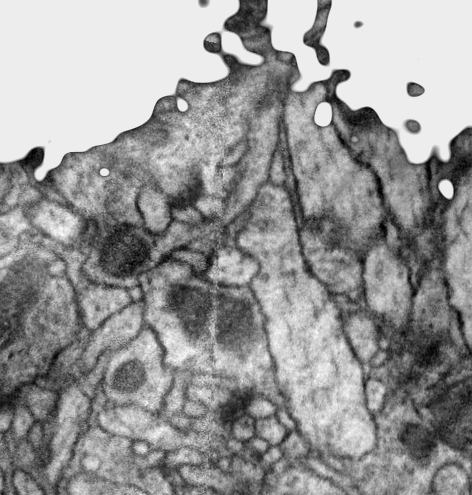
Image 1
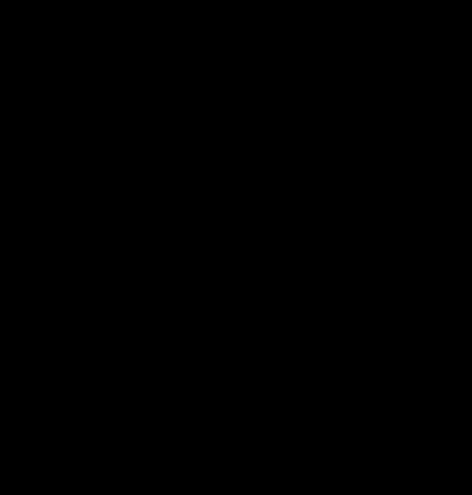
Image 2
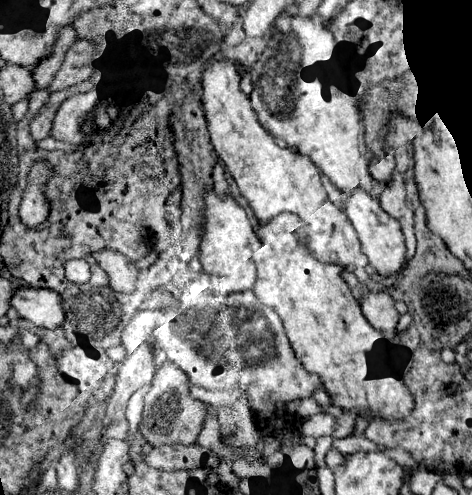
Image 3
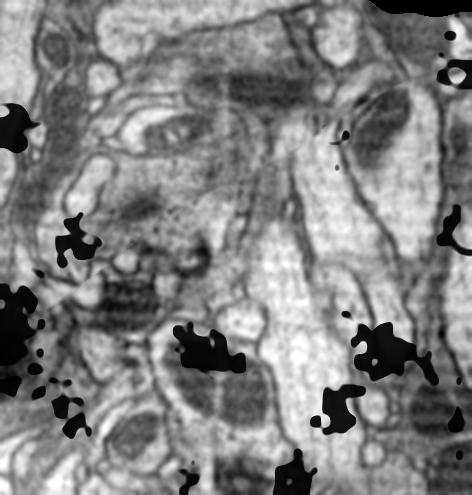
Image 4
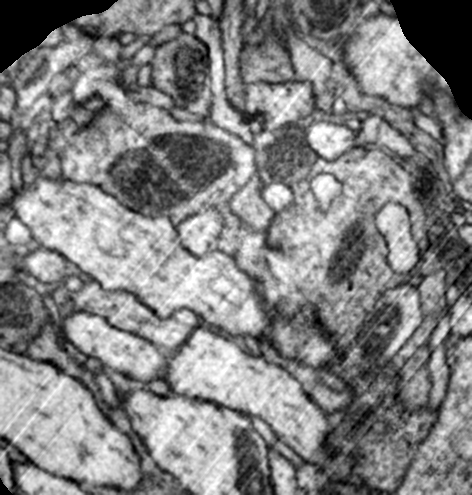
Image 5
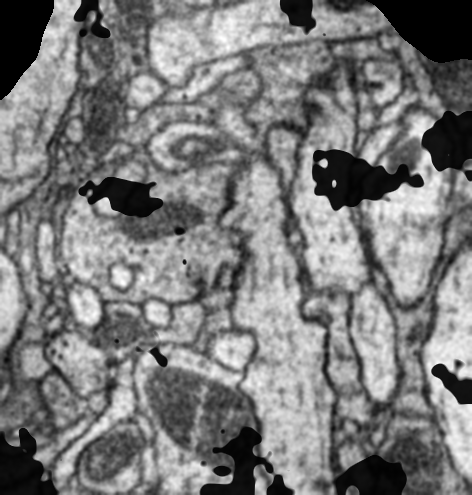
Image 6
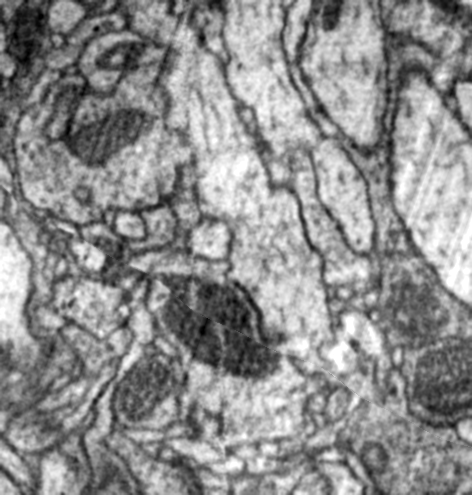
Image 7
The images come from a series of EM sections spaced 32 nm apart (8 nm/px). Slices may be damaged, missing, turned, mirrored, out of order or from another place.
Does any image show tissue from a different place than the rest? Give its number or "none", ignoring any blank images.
none

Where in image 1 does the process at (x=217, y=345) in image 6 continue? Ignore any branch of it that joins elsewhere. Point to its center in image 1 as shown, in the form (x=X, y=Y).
(x=229, y=267)

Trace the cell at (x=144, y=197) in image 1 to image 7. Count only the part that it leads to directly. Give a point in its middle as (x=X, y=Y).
(x=129, y=226)

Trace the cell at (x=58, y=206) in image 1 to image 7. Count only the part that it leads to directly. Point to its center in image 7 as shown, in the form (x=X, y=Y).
(x=90, y=253)

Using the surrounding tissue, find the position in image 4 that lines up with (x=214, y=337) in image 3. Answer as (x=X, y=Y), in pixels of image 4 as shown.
(x=205, y=377)

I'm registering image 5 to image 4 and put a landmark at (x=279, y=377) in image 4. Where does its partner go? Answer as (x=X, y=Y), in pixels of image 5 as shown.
(x=134, y=217)

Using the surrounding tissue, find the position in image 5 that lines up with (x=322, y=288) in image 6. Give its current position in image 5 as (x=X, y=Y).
(x=198, y=341)

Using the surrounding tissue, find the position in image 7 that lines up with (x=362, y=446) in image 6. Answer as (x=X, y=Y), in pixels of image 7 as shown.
(x=360, y=305)

